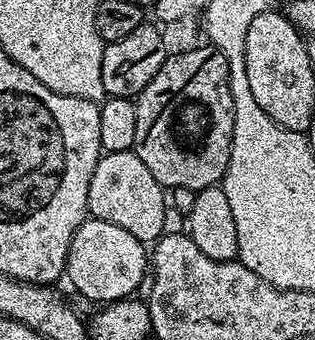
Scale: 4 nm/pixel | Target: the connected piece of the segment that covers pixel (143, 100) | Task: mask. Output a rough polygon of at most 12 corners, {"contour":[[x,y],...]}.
{"contour":[[168,53],[135,102],[133,147],[164,188],[222,183],[227,57]]}

